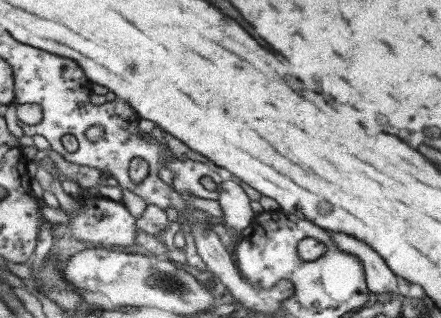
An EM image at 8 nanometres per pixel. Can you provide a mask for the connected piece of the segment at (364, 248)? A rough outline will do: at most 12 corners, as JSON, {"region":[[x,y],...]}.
{"region":[[325,231],[337,249],[359,257],[369,293],[399,291],[397,277],[365,241]]}

